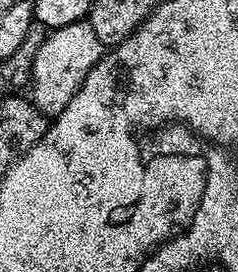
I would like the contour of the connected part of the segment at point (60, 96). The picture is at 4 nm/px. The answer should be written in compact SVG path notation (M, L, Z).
M90 20L74 21L60 29L50 30L41 43L41 51L37 51L37 59L33 59L33 67L29 71L31 77L30 100L34 101L44 117L54 119L65 111L69 99L77 95L77 91L85 83L85 75L93 71L93 67L103 58L105 47L101 39L93 31Z

